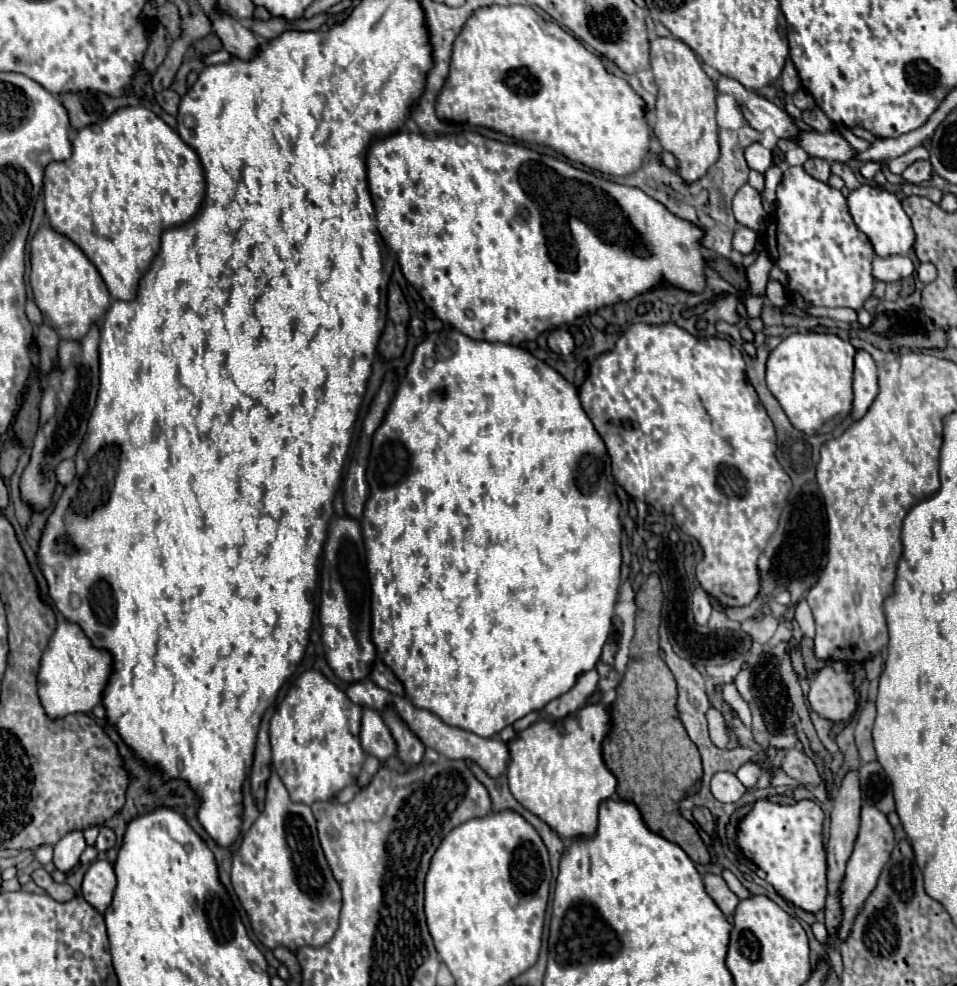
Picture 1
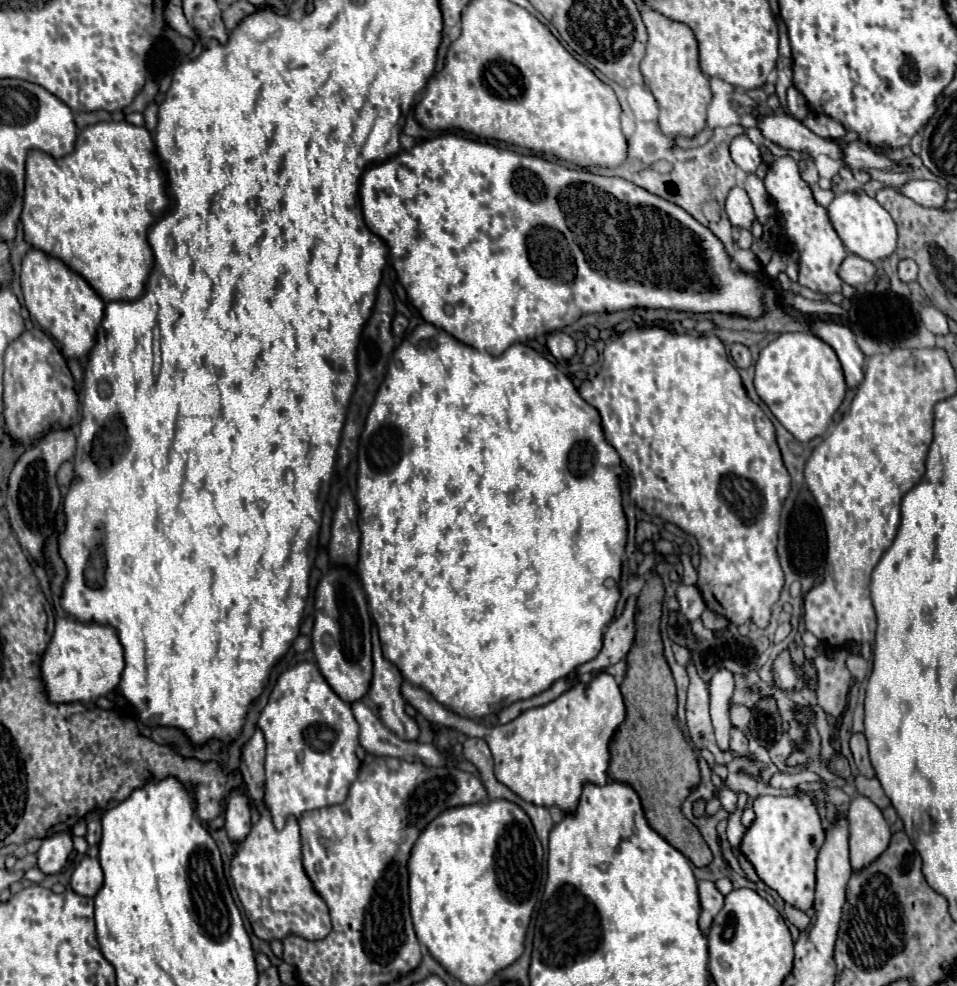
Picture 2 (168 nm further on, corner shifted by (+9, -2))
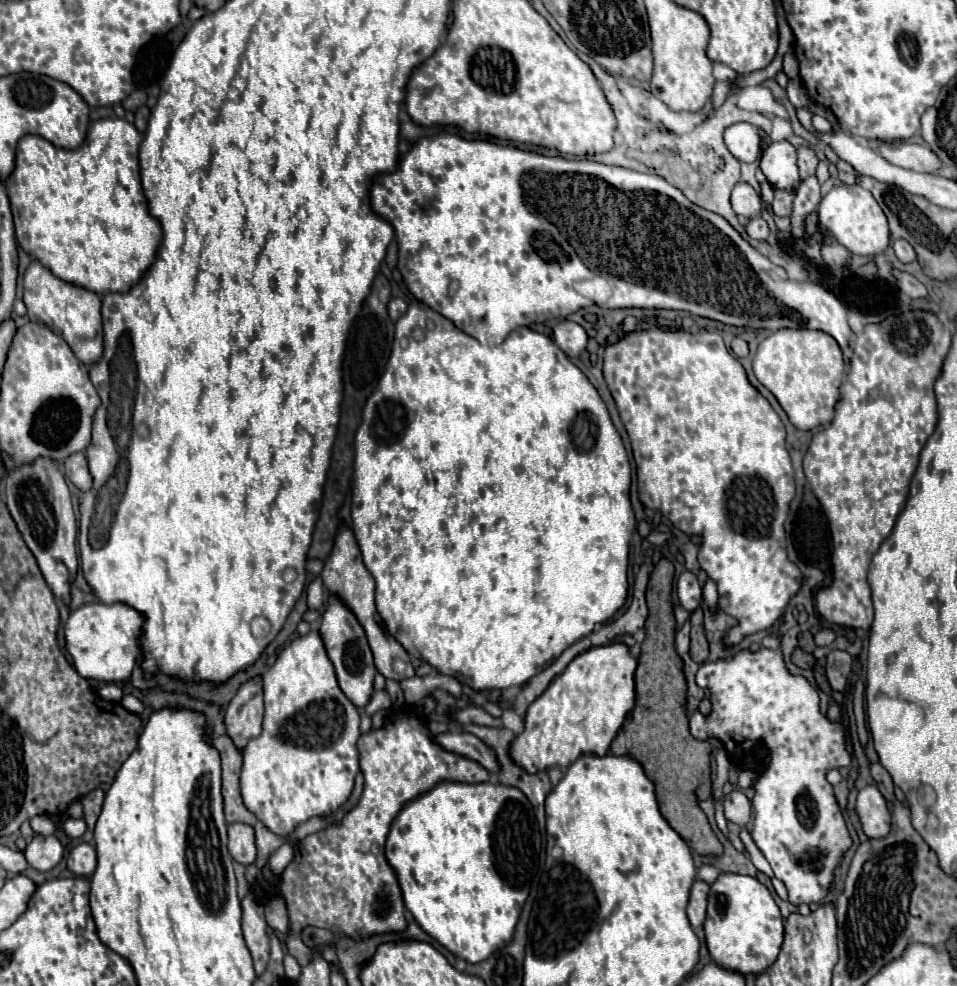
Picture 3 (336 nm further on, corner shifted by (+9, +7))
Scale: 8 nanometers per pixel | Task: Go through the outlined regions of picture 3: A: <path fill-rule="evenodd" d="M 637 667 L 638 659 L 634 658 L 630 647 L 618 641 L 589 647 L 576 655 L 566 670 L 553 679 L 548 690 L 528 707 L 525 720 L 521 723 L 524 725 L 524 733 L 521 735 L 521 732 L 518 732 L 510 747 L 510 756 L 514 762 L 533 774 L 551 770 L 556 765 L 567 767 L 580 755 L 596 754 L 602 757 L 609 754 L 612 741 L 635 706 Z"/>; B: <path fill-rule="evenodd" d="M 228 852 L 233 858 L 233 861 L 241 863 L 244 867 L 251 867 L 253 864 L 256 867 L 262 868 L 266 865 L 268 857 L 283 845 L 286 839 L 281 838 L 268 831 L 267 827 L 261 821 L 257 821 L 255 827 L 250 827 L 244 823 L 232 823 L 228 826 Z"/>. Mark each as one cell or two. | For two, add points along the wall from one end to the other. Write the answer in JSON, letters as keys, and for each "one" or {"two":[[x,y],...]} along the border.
{"A":"one","B":{"two":[[254,828],[253,837],[256,846],[254,863]]}}

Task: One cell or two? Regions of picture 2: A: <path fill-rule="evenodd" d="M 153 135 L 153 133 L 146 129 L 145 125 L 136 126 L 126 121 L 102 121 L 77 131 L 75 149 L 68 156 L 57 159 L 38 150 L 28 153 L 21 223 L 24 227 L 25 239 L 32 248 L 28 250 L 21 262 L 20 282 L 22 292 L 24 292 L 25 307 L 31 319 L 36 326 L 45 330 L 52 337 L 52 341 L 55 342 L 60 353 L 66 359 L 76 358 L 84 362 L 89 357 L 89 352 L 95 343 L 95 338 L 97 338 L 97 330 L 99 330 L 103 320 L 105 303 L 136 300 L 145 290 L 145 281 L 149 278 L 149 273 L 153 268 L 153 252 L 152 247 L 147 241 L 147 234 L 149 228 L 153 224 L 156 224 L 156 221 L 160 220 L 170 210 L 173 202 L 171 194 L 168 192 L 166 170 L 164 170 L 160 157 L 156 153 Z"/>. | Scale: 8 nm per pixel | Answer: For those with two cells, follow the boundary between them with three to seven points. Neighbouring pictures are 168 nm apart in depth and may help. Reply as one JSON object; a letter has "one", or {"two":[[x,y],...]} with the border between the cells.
{"A":{"two":[[32,247],[38,247],[59,257],[97,293],[104,303]]}}

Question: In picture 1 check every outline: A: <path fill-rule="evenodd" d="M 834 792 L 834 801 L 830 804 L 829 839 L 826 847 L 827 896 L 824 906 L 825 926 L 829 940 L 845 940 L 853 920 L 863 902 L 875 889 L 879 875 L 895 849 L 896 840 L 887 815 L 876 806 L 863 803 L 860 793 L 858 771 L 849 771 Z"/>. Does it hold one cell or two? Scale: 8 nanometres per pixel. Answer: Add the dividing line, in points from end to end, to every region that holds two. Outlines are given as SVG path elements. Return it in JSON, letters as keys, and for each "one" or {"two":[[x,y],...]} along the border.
{"A":{"two":[[863,803],[856,839],[840,884],[842,916],[838,938]]}}

